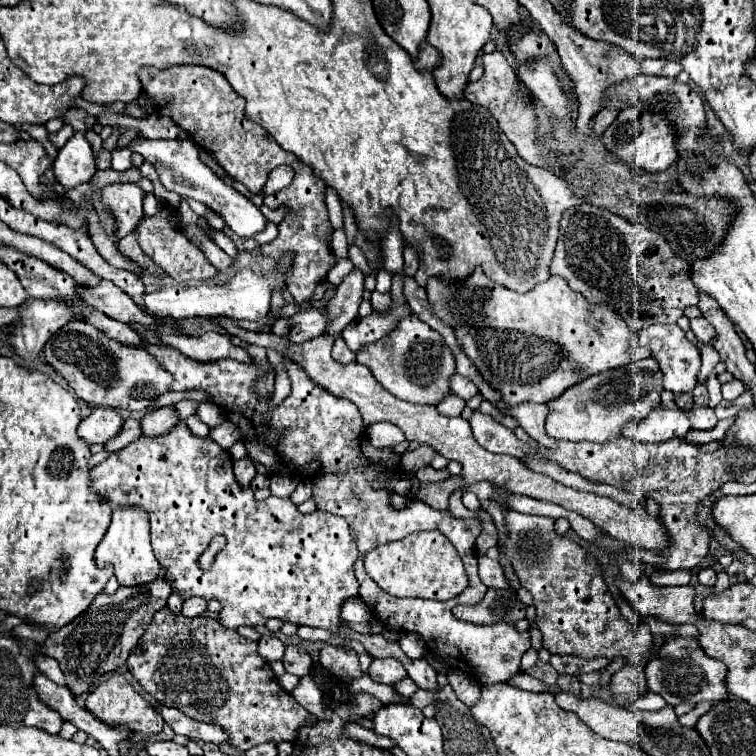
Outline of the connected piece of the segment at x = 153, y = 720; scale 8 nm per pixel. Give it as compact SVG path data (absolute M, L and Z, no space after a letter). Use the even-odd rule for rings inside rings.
M113 674L109 680L101 682L87 698L85 706L103 722L107 724L127 724L135 734L131 736L133 742L141 740L141 738L147 738L147 736L153 736L157 732L161 732L163 728L163 720L161 720L161 714L153 708L153 704L149 704L121 674Z

